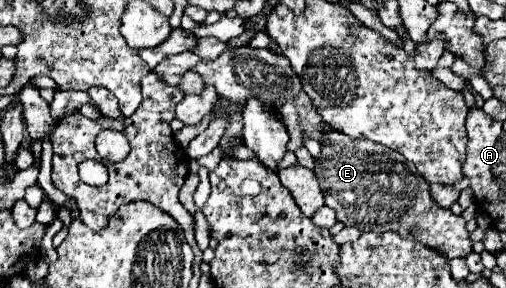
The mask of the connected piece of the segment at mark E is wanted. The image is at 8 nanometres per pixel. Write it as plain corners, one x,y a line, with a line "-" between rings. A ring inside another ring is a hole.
325,130
325,142
321,142
321,156
315,158
313,174
317,176
325,204
337,212
337,220
343,226
379,234
397,230
401,238
417,238
417,242
447,258
465,258
471,252
465,220
451,210
439,208
431,200
429,184
417,174
413,162
395,150
369,140
353,140
337,130

